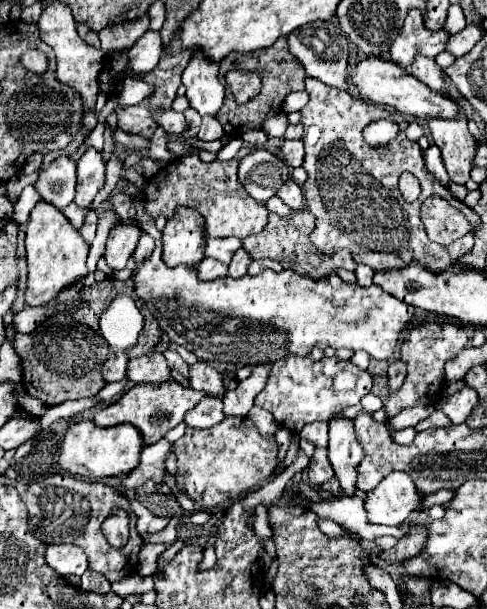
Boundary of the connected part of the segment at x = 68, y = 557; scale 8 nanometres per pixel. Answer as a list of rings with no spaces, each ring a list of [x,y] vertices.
[[[71,544],[49,546],[47,554],[45,554],[45,560],[61,576],[69,576],[69,574],[81,576],[87,570],[85,552],[77,546],[71,546]]]

